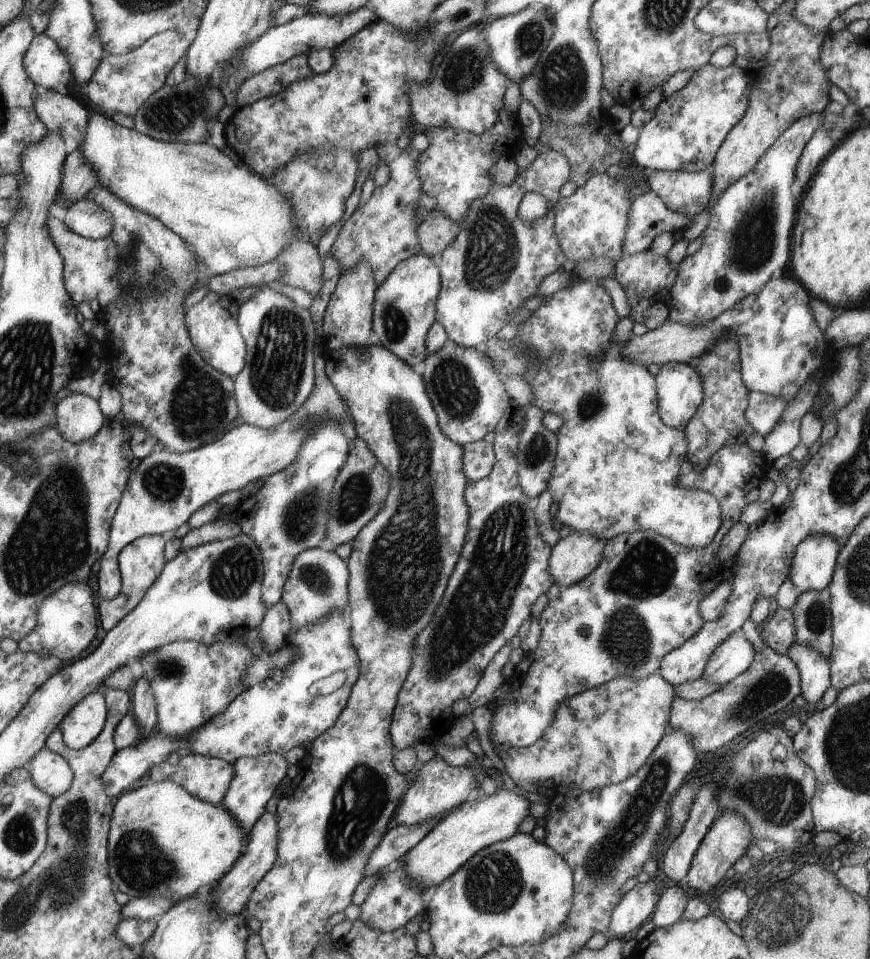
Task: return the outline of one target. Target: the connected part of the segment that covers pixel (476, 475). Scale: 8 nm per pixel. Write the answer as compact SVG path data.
M485 440L463 445L463 472L469 483L485 479L495 466L496 457L492 443Z

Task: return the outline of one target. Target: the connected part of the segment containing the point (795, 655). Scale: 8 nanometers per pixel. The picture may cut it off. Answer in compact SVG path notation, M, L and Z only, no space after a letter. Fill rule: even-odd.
M794 642L786 655L798 665L799 675L803 677L803 697L807 704L818 702L831 685L828 656L800 642Z

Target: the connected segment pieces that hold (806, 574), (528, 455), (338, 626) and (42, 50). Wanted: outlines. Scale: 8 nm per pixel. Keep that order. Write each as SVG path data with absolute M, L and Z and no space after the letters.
M812 535L803 540L791 562L790 578L796 590L820 591L834 578L842 543L830 535Z
M526 405L522 408L525 416L525 427L519 436L519 484L531 499L538 499L544 491L548 490L554 472L558 436L542 423L546 410L538 408L536 405Z
M332 611L329 617L317 620L314 625L302 627L295 633L290 632L287 636L288 645L297 650L297 658L283 672L282 681L277 684L273 679L266 679L264 682L244 689L224 712L214 716L208 723L204 723L198 731L178 737L167 735L156 730L146 736L138 744L120 749L110 766L103 772L103 783L106 785L107 795L113 799L120 797L132 786L133 782L140 780L150 768L168 760L172 752L180 756L200 755L205 757L216 757L234 766L235 762L242 757L257 757L264 753L278 753L286 755L288 750L295 746L306 746L314 739L318 739L323 732L334 727L339 716L347 706L352 687L359 679L360 660L358 652L351 640L351 630L346 628L344 611Z
M44 33L35 35L31 46L24 53L23 63L28 76L40 90L55 91L58 84L73 89L74 69L59 43Z

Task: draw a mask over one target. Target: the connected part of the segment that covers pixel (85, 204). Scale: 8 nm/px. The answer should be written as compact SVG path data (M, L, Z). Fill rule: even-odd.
M78 199L66 210L64 222L80 236L103 239L111 234L114 217L92 199Z

